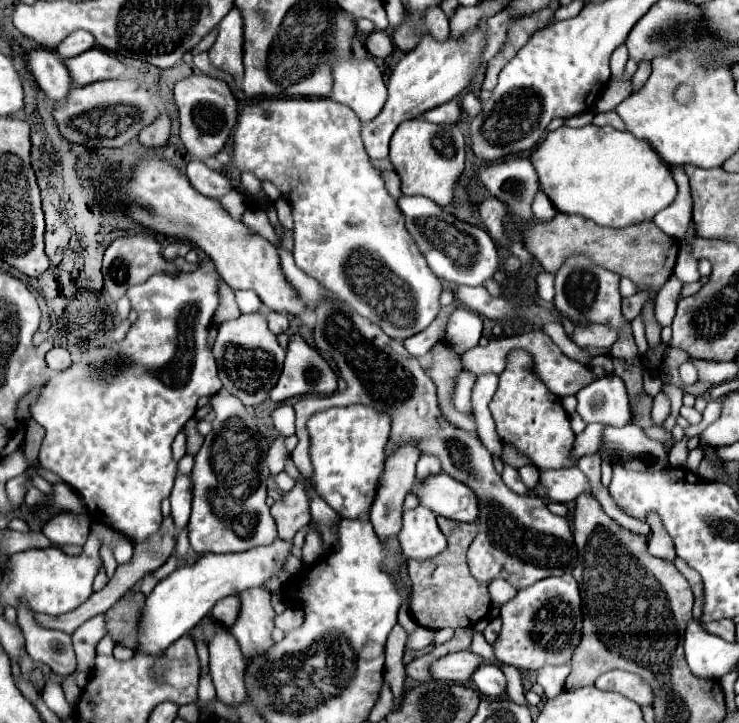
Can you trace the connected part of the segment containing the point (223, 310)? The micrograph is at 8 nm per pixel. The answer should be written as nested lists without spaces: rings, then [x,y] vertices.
[[[220,282],[220,306],[214,314],[216,326],[220,326],[226,320],[238,318],[238,316],[240,316],[240,310],[238,310],[238,304],[236,304],[236,298],[234,298],[234,290],[228,284]]]

